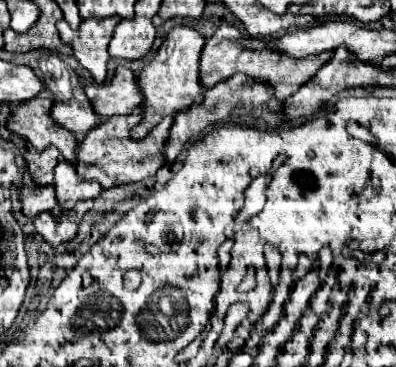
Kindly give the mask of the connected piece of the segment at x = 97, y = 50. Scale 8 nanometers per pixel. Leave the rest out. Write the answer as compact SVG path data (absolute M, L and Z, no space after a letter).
M116 16L92 18L92 20L84 20L80 24L80 30L72 30L64 20L56 24L60 32L60 40L72 46L76 60L92 74L92 78L98 84L106 80L106 64L110 60L108 42L118 22L120 18Z

